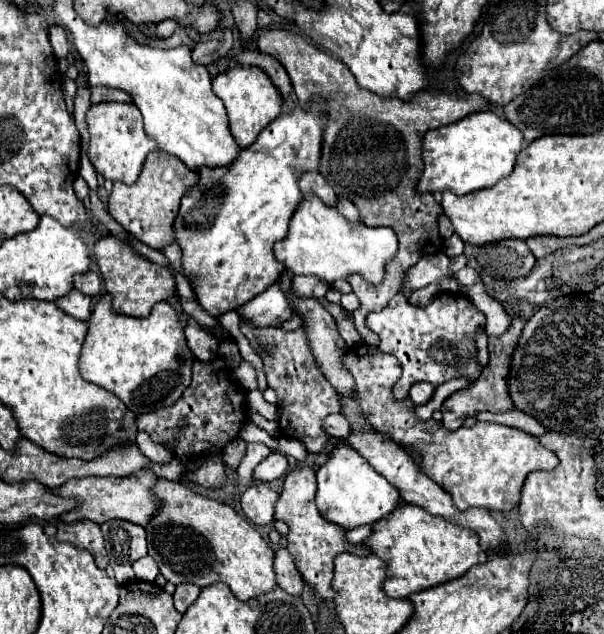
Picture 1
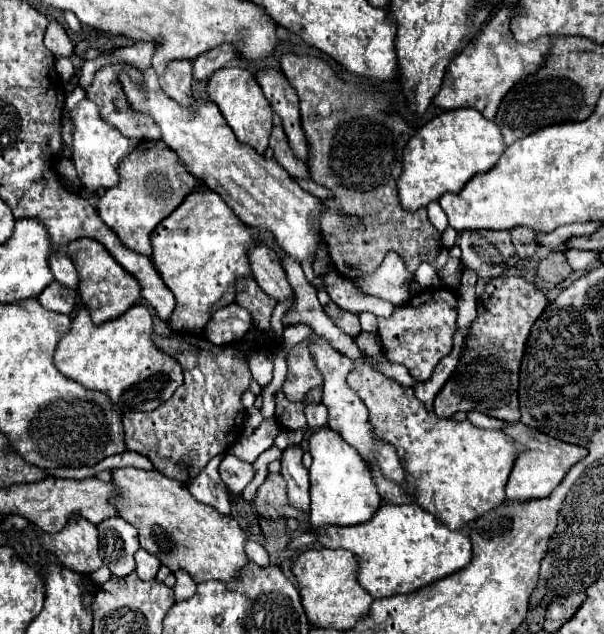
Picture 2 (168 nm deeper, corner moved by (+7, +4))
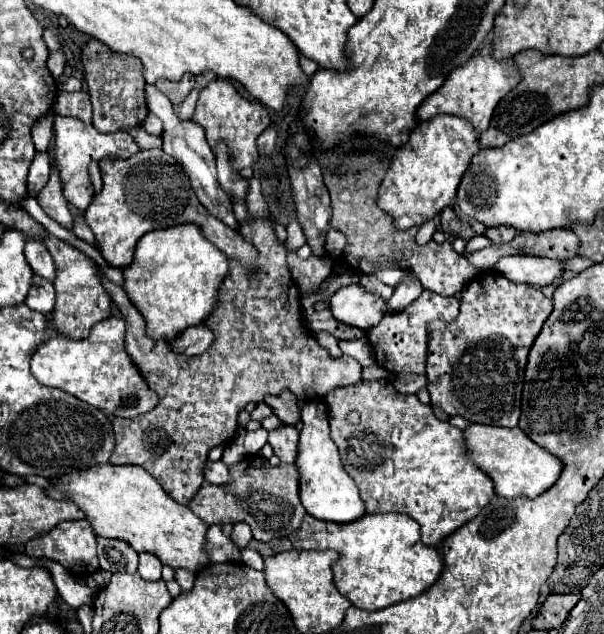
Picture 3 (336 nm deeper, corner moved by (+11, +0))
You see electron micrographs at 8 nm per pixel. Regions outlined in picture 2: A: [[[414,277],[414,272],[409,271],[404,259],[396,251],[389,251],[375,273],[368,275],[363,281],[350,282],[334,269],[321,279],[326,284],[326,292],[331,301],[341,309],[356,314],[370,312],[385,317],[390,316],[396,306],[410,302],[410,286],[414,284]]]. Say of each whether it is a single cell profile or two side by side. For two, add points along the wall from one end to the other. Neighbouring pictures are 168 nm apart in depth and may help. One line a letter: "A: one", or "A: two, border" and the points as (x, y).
A: two, border (353, 283), (368, 294), (389, 300), (396, 305)

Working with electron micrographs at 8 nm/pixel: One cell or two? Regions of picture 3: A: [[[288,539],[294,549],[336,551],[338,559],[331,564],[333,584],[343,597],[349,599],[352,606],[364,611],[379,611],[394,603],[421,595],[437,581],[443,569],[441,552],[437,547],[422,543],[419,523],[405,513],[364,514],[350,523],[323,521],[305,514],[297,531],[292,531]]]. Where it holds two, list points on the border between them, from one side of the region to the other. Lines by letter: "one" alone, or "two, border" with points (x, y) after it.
A: one

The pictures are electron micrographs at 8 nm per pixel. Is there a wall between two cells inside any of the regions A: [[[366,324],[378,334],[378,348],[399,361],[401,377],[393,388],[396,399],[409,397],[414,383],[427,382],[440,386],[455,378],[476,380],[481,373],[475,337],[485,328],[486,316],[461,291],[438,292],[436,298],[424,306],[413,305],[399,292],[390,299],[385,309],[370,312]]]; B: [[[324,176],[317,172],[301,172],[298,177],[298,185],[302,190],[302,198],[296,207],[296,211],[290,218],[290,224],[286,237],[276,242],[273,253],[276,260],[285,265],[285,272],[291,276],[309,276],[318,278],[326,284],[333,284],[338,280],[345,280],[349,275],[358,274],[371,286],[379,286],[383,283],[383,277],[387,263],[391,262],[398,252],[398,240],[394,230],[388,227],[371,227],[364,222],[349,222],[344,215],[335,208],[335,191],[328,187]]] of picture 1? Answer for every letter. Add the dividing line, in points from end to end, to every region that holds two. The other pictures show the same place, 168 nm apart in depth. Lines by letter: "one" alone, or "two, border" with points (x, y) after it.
A: one
B: two, border (303, 194), (315, 194), (323, 202), (334, 207)

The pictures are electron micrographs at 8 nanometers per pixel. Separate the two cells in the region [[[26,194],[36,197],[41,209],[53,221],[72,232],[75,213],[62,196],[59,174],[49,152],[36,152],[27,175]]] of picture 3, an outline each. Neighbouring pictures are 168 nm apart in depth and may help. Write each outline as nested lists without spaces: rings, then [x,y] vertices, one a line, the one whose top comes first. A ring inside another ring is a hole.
[[[36,152],[26,180],[26,194],[28,197],[36,197],[41,192],[47,180],[49,180],[53,161],[49,152]]]
[[[52,166],[49,180],[47,180],[41,192],[36,195],[36,198],[41,209],[53,221],[57,221],[61,227],[65,227],[67,231],[72,232],[75,213],[71,209],[70,204],[66,203],[66,200],[62,196],[62,185],[55,166]]]

